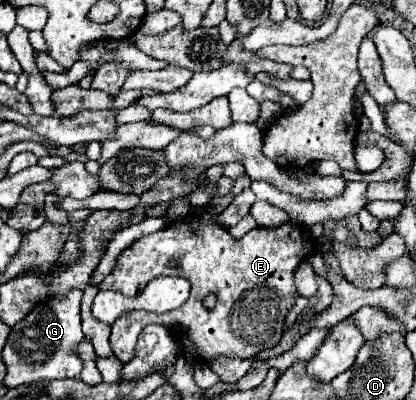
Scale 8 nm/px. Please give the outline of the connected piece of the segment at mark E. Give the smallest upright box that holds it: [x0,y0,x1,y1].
[100,214,314,362]

